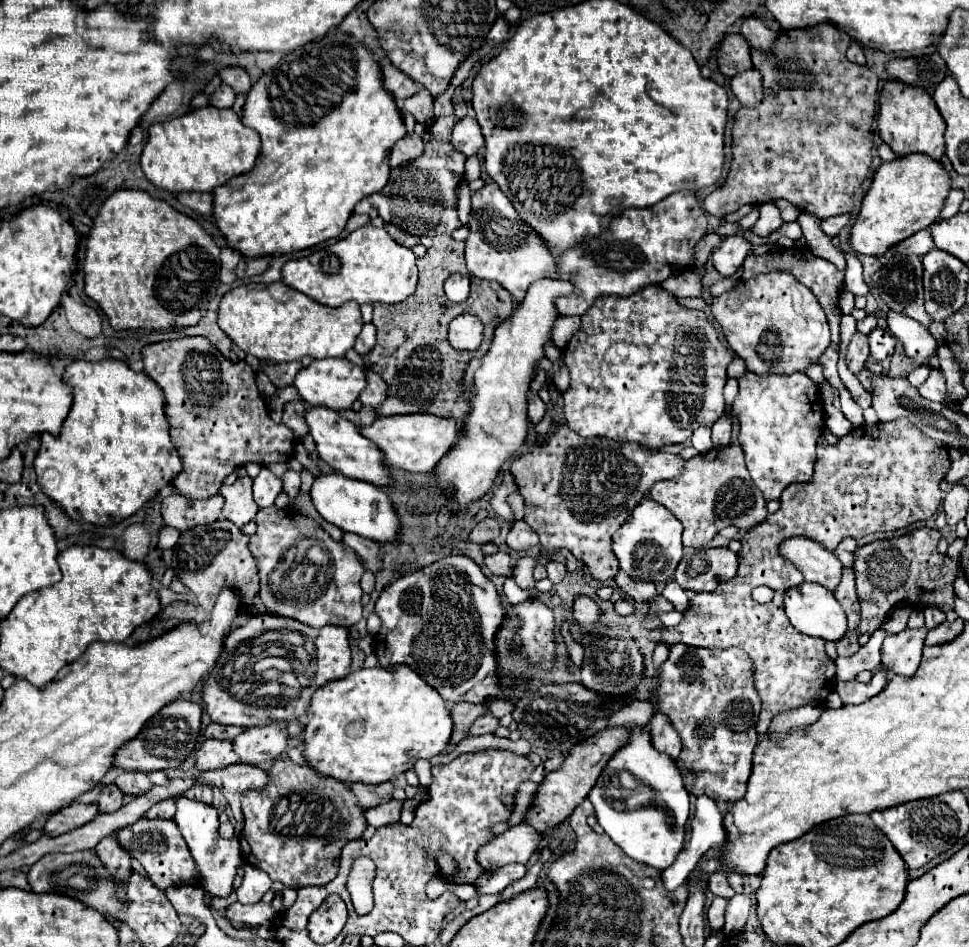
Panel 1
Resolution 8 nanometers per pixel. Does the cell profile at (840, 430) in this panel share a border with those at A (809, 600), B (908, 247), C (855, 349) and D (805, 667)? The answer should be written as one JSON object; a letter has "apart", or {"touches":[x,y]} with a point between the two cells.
{"A":"apart","B":"apart","C":"apart","D":{"touches":[847,434]}}

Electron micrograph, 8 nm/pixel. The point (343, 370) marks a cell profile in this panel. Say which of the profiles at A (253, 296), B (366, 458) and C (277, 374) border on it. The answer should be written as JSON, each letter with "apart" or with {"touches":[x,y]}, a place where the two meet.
{"A":{"touches":[329,356]},"B":{"touches":[326,406]},"C":{"touches":[296,374]}}

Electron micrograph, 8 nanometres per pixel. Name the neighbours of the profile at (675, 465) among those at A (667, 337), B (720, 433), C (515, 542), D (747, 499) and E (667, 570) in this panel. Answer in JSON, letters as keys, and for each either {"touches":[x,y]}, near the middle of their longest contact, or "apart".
{"A":{"touches":[610,439]},"B":"apart","C":{"touches":[531,528]},"D":{"touches":[666,479]},"E":{"touches":[618,529]}}

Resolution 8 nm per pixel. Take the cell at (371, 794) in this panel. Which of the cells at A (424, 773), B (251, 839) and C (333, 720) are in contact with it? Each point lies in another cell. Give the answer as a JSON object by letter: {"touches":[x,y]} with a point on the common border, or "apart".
{"A":"apart","B":{"touches":[355,798]},"C":{"touches":[370,783]}}

